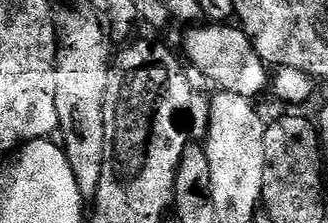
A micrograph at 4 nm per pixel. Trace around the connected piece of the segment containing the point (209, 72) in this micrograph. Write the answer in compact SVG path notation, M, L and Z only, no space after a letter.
M194 25L189 28L190 31L186 35L186 55L190 58L189 66L196 67L210 83L215 83L215 88L227 91L228 93L236 93L240 97L250 99L258 95L262 90L268 87L267 64L262 62L262 58L256 53L256 49L252 45L252 41L246 36L246 32L238 25Z

